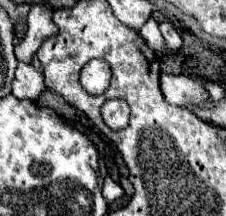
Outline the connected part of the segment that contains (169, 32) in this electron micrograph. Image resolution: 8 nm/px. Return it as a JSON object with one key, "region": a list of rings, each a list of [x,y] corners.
{"region":[[[163,22],[163,24],[159,24],[159,28],[161,28],[161,34],[165,38],[167,48],[179,48],[181,46],[181,36],[171,22]]]}

